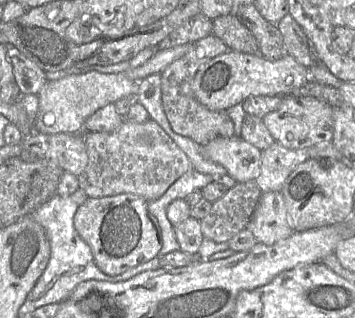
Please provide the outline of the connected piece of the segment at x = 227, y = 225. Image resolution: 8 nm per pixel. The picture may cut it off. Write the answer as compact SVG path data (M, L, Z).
M255 181L236 183L212 203L209 213L200 220L203 237L217 243L228 242L246 228L261 194Z

